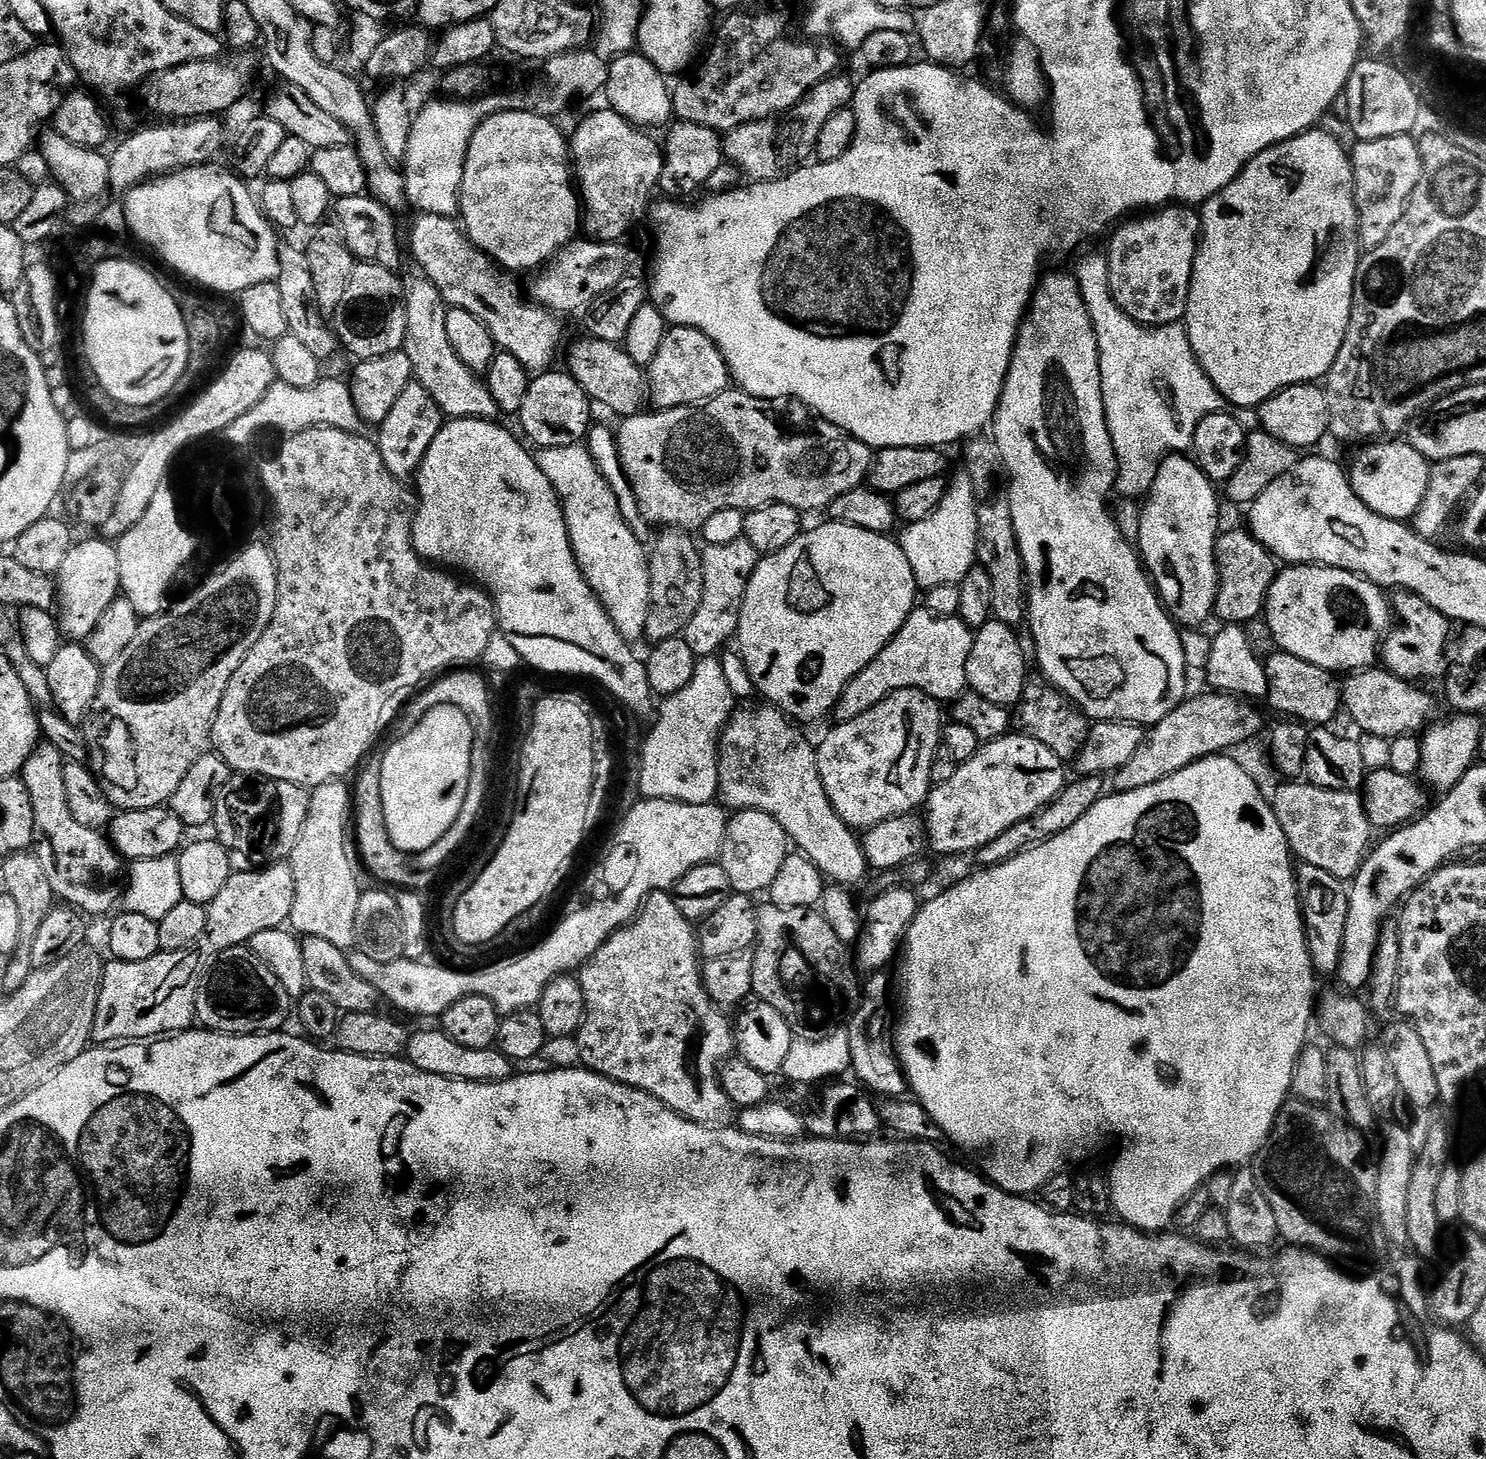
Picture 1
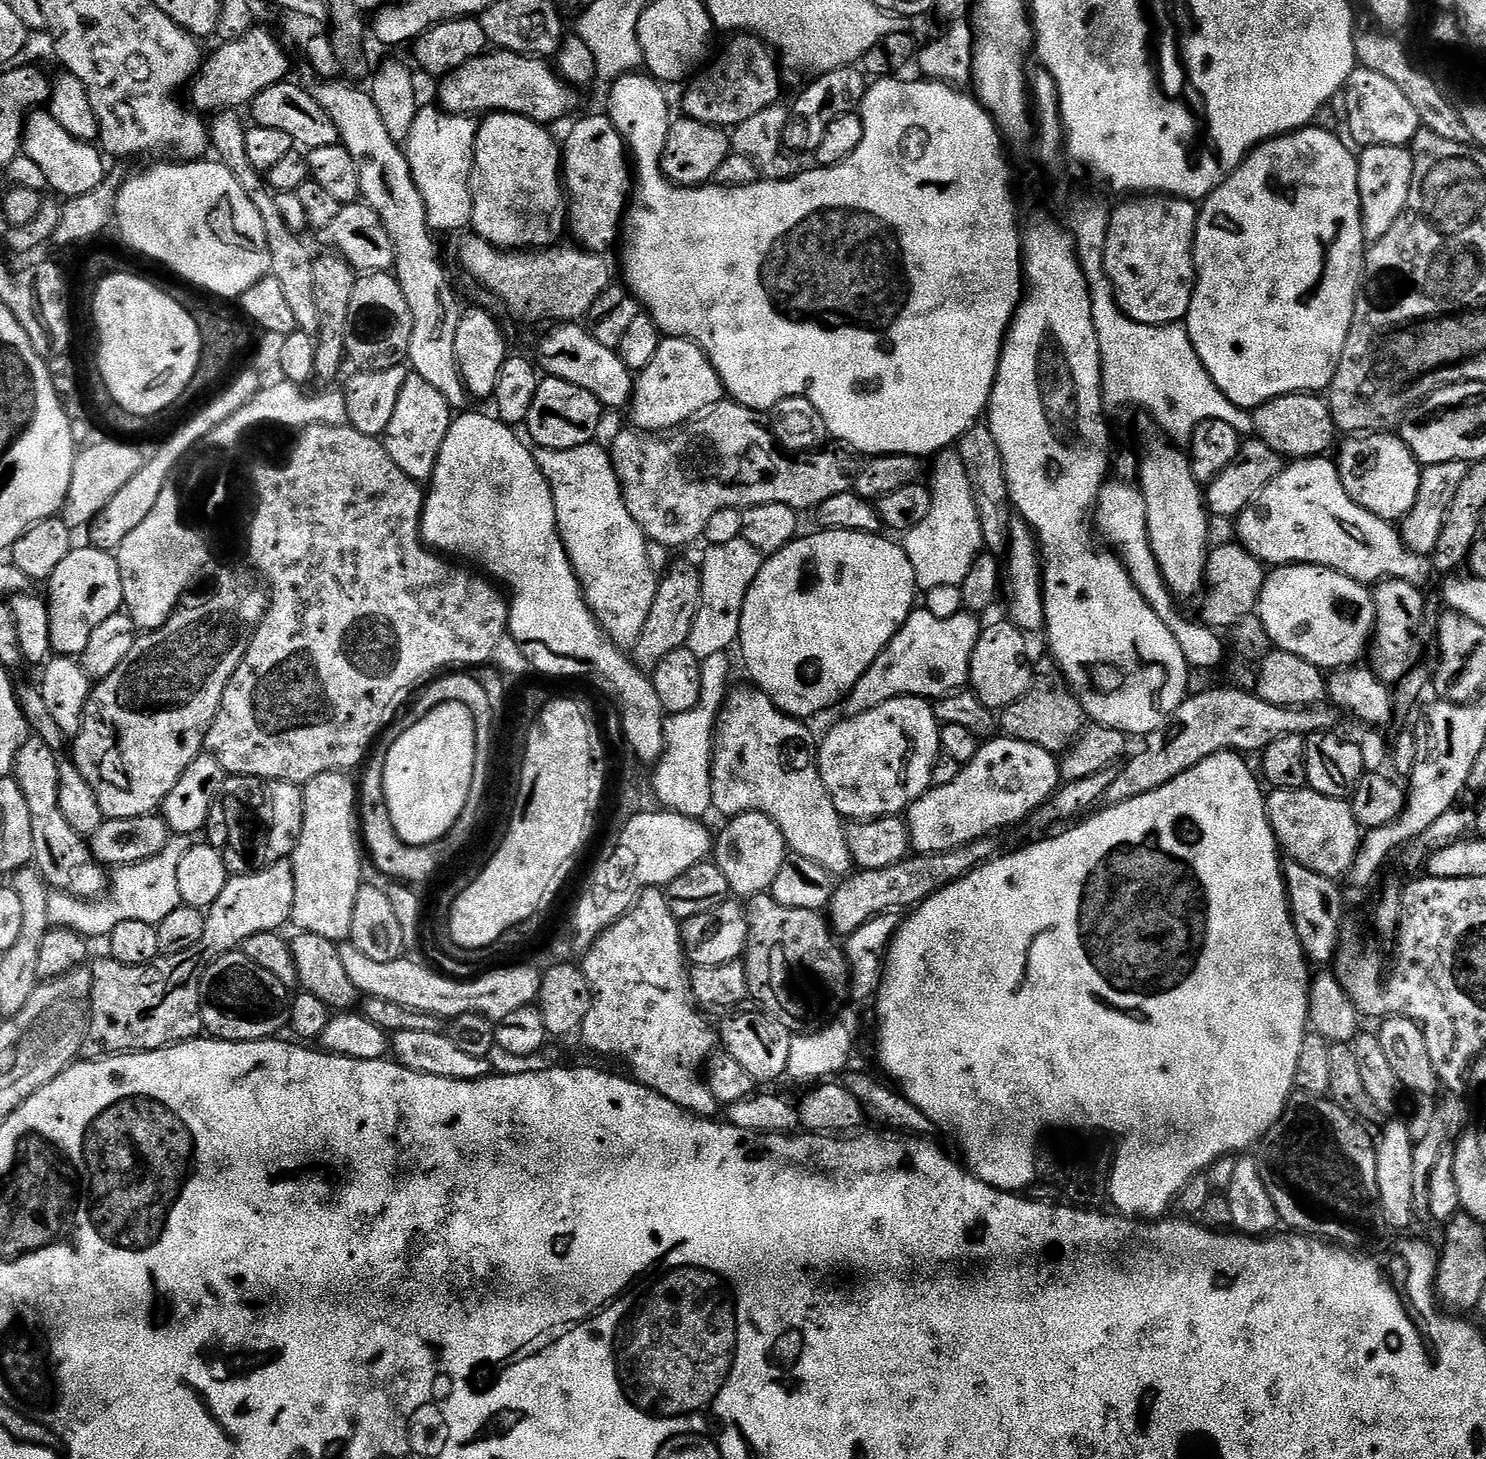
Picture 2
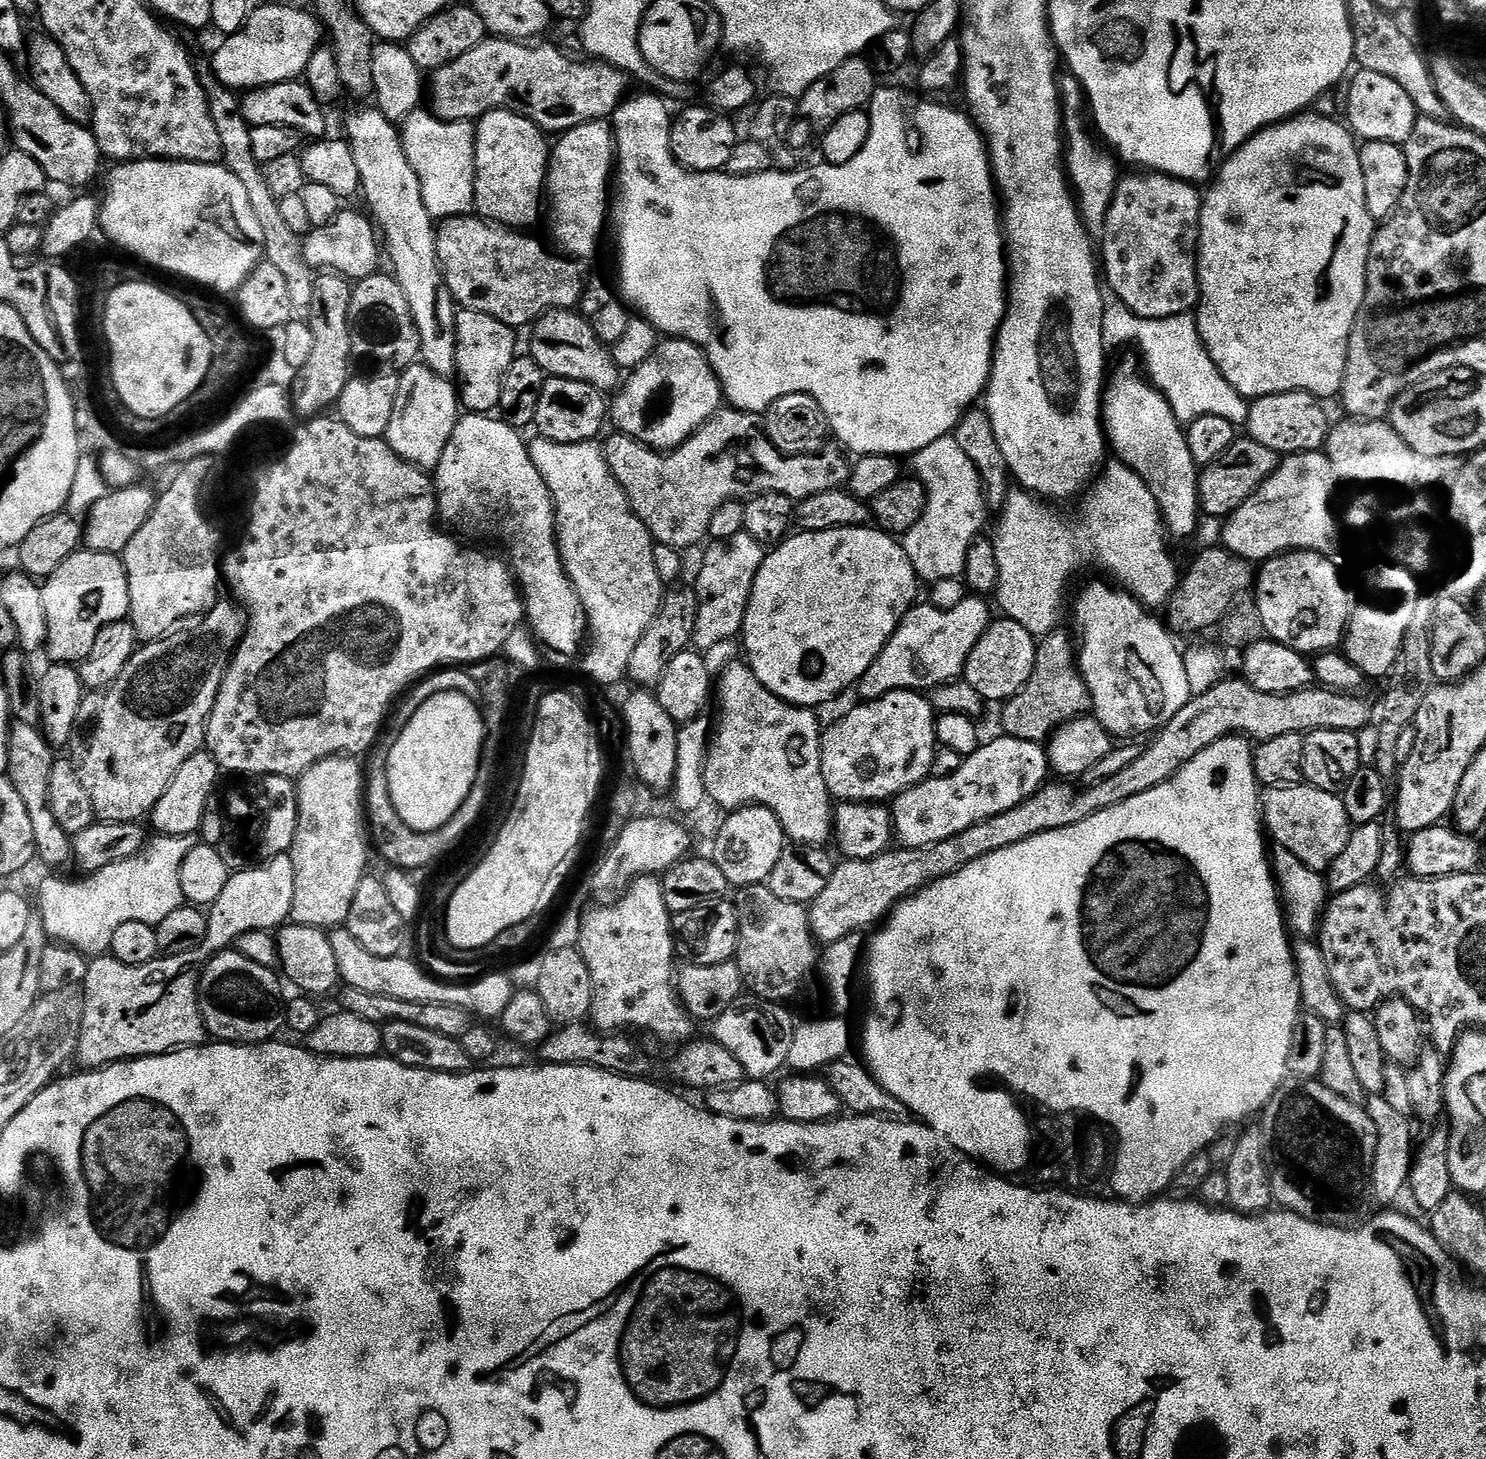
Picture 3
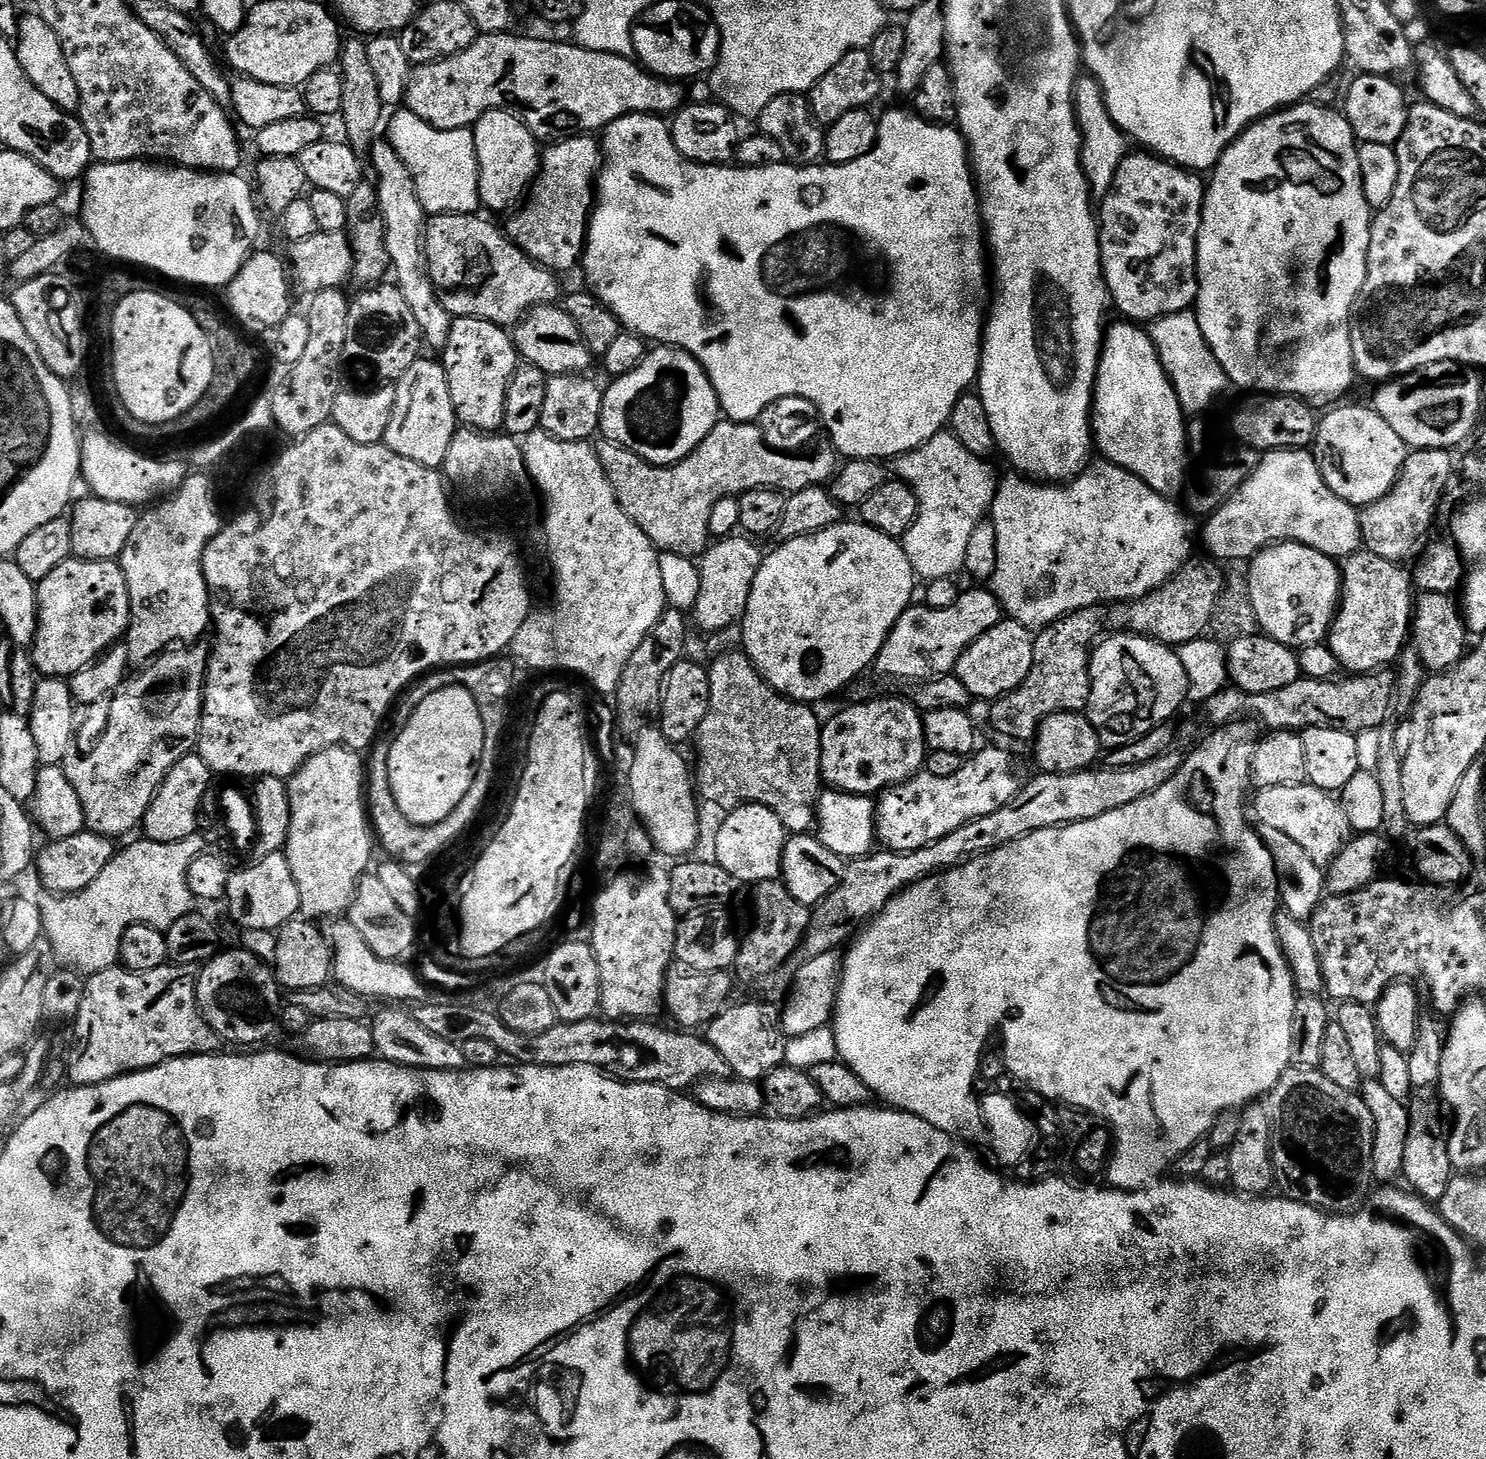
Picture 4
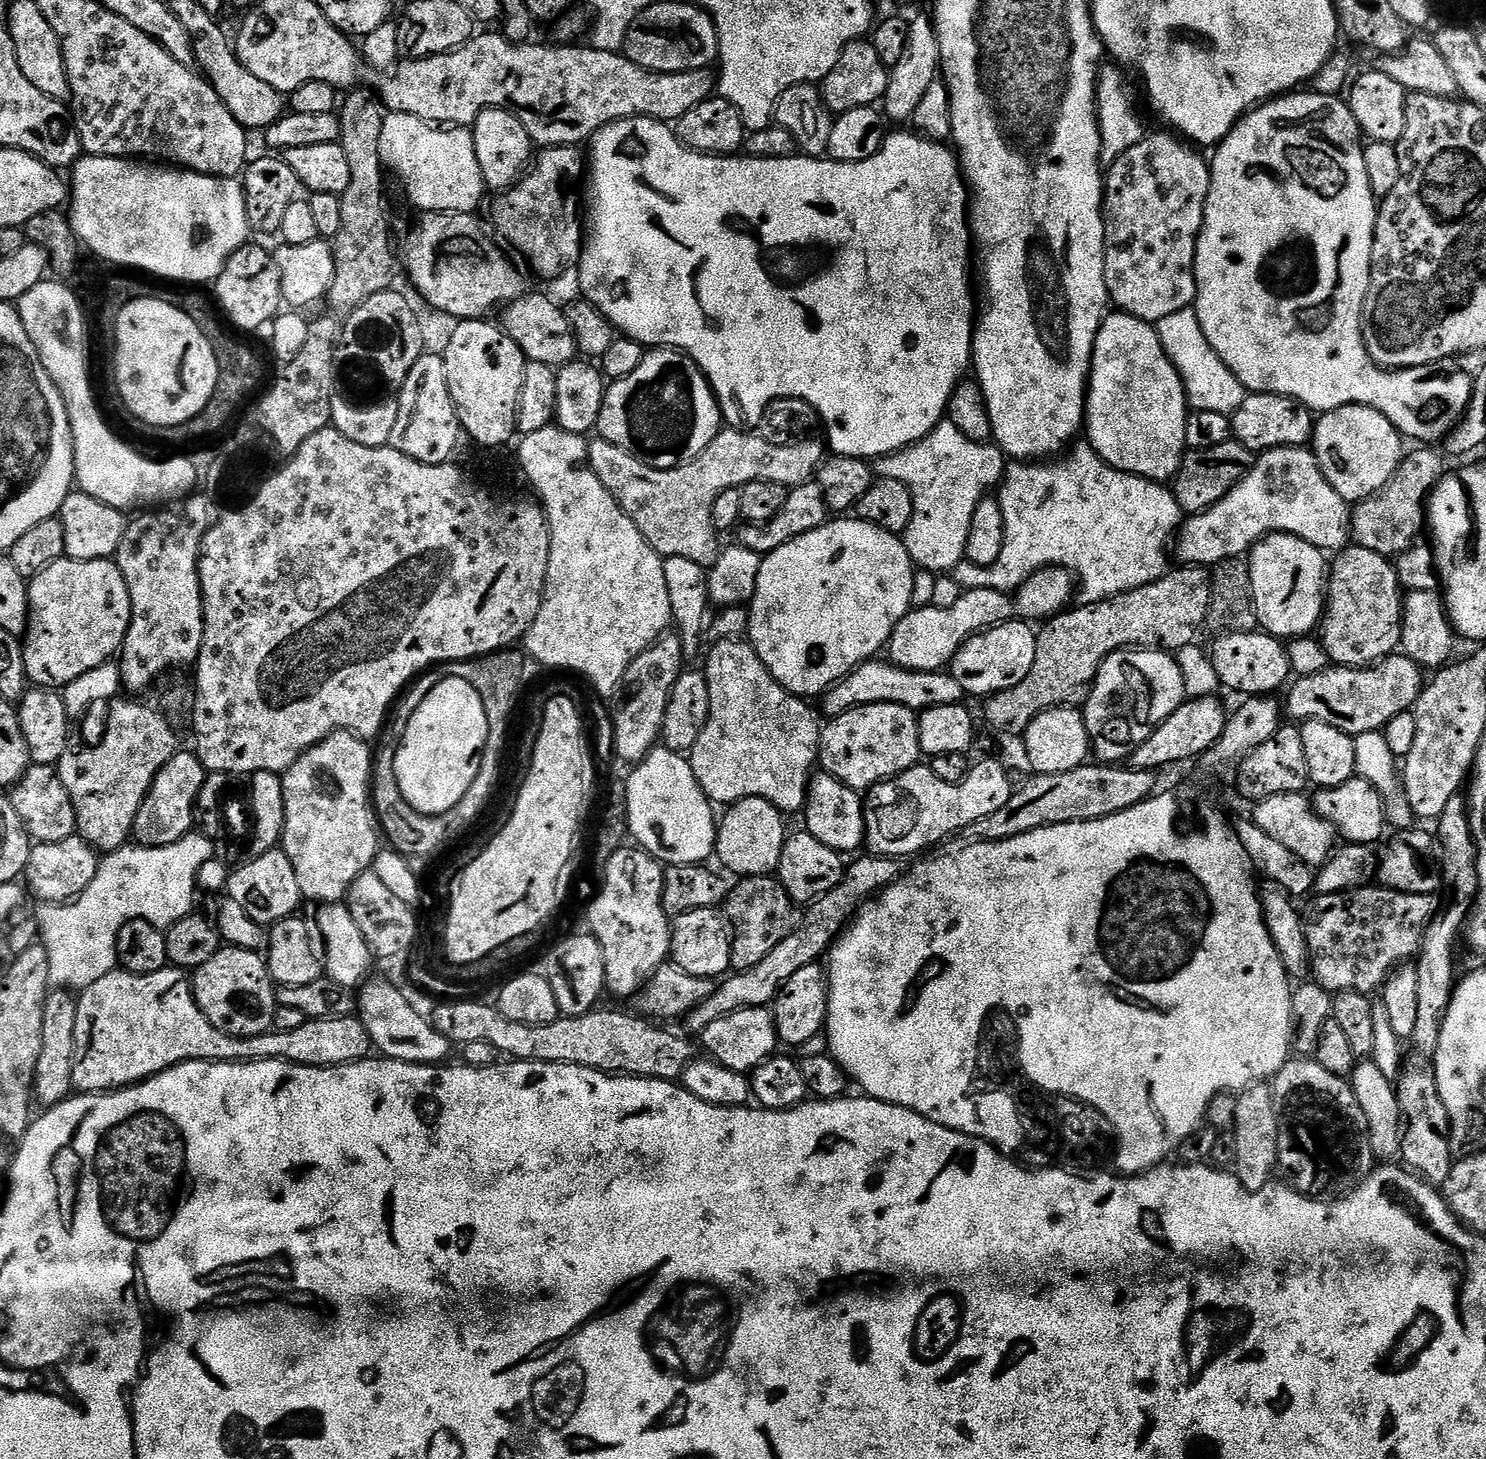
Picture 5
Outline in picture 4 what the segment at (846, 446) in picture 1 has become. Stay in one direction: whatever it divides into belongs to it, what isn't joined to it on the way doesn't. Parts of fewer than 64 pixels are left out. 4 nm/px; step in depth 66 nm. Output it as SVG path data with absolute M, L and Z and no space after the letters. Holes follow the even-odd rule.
M727 418L721 419L688 457L667 466L650 465L638 458L638 454L626 450L621 444L615 444L613 440L601 439L599 443L595 445L596 456L602 462L602 470L625 514L648 535L652 545L660 552L673 552L691 558L702 557L709 547L710 510L714 510L714 502L724 496L739 497L740 493L755 488L784 486L780 484L788 484L789 493L818 488L827 485L838 471L838 456L831 447L825 446L813 456L777 452L763 440L755 423L737 424Z

